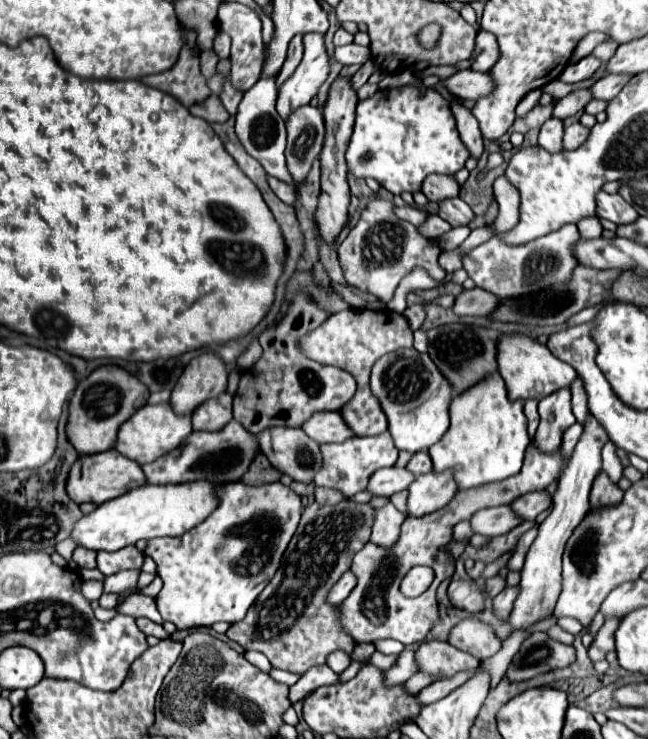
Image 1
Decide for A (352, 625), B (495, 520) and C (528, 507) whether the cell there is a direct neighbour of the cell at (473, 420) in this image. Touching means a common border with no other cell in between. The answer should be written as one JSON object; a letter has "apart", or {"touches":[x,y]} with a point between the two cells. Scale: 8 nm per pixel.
{"A":{"touches":[503,479]},"B":"apart","C":"apart"}

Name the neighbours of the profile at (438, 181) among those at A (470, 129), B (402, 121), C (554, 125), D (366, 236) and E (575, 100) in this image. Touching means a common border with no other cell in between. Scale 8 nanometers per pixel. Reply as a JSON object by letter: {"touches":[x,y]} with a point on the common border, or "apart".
{"A":"apart","B":{"touches":[434,174]},"C":"apart","D":"apart","E":"apart"}

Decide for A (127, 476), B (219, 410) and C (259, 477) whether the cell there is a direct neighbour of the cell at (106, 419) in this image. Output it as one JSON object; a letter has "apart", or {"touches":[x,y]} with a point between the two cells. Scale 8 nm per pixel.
{"A":{"touches":[96,452]},"B":"apart","C":"apart"}

